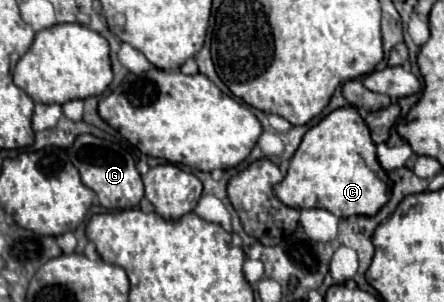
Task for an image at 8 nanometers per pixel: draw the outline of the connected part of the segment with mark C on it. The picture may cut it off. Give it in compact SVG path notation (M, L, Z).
M344 106L330 112L322 122L318 122L304 134L300 148L290 160L286 178L274 188L280 202L288 204L290 208L296 210L324 208L332 212L336 218L348 218L352 214L374 216L388 202L388 190L390 190L390 178L386 170L380 166L376 158L376 144L370 138L370 130L354 106Z

